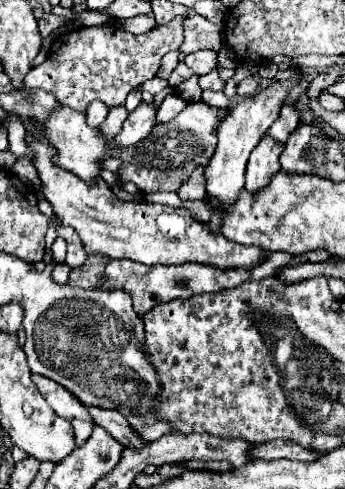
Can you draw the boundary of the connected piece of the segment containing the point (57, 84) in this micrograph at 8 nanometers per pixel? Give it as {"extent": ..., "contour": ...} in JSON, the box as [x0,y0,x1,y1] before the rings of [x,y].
{"extent":[24,17,184,113],"contour":[[[176,17],[166,25],[156,25],[148,35],[132,35],[132,33],[126,33],[121,29],[103,31],[104,27],[95,26],[80,27],[80,29],[74,29],[74,31],[60,33],[52,43],[48,59],[26,75],[24,85],[26,87],[38,87],[38,89],[44,89],[44,91],[52,93],[64,107],[70,107],[70,109],[80,111],[80,113],[84,113],[94,99],[100,99],[108,107],[122,105],[132,89],[140,87],[148,79],[156,77],[156,73],[160,69],[160,61],[168,51],[178,51],[180,49],[182,39],[184,39],[182,21],[184,21],[184,17]]]}

